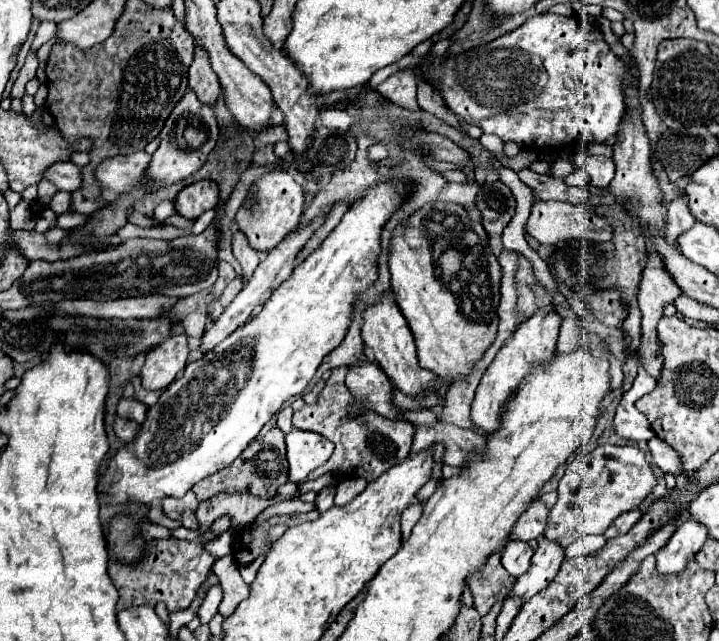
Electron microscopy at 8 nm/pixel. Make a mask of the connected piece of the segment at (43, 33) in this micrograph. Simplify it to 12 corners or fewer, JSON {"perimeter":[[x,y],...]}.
{"perimeter":[[42,23],[36,31],[32,49],[56,35],[58,23]]}

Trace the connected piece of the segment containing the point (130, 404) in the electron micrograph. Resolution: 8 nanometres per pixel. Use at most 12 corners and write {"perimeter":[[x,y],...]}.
{"perimeter":[[120,399],[116,413],[136,421],[146,419],[146,407],[136,399]]}

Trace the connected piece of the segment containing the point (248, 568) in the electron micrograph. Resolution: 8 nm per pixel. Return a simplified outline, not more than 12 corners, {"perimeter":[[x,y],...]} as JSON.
{"perimeter":[[266,555],[239,567],[240,574],[250,585],[258,573]]}

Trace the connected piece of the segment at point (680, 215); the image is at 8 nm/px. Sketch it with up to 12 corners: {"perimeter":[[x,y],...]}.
{"perimeter":[[686,197],[672,201],[666,213],[666,241],[676,237],[692,225]]}

